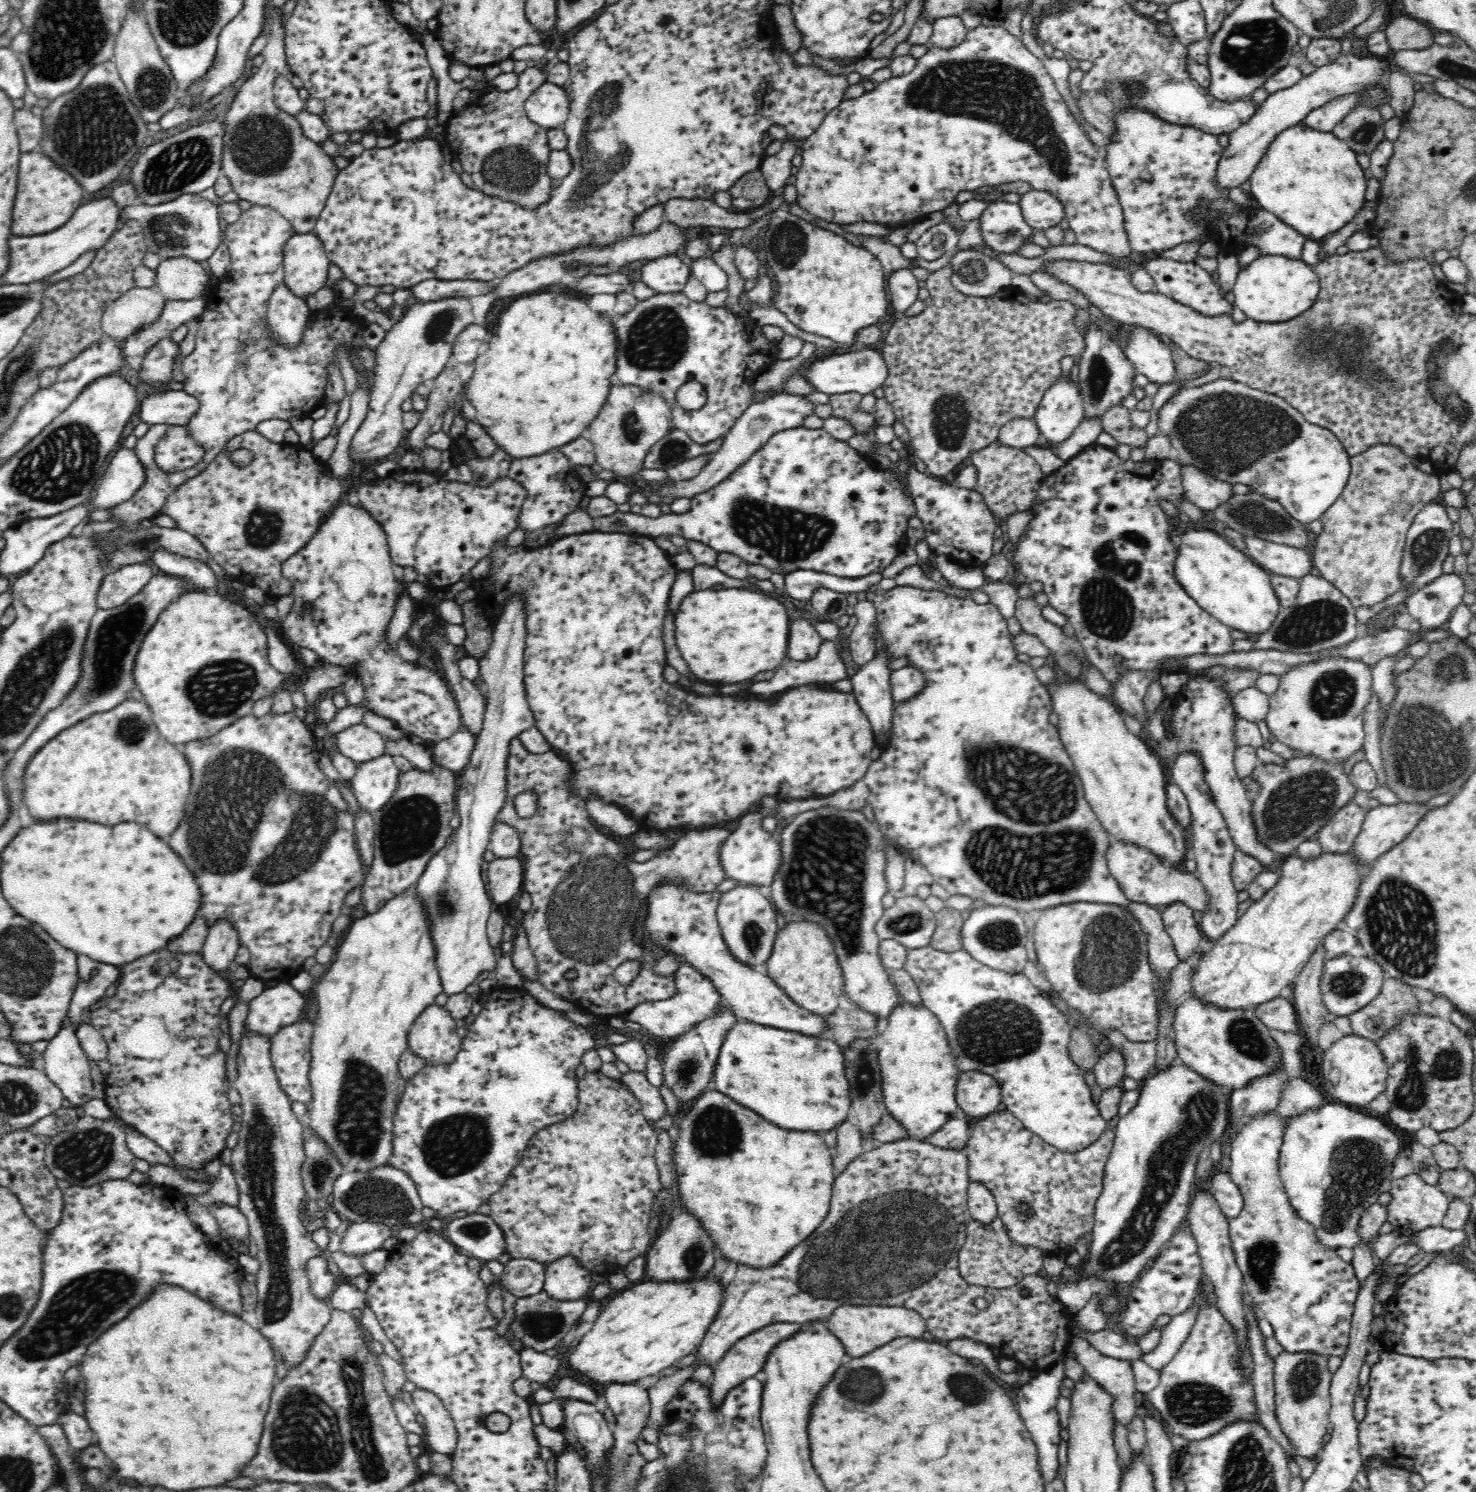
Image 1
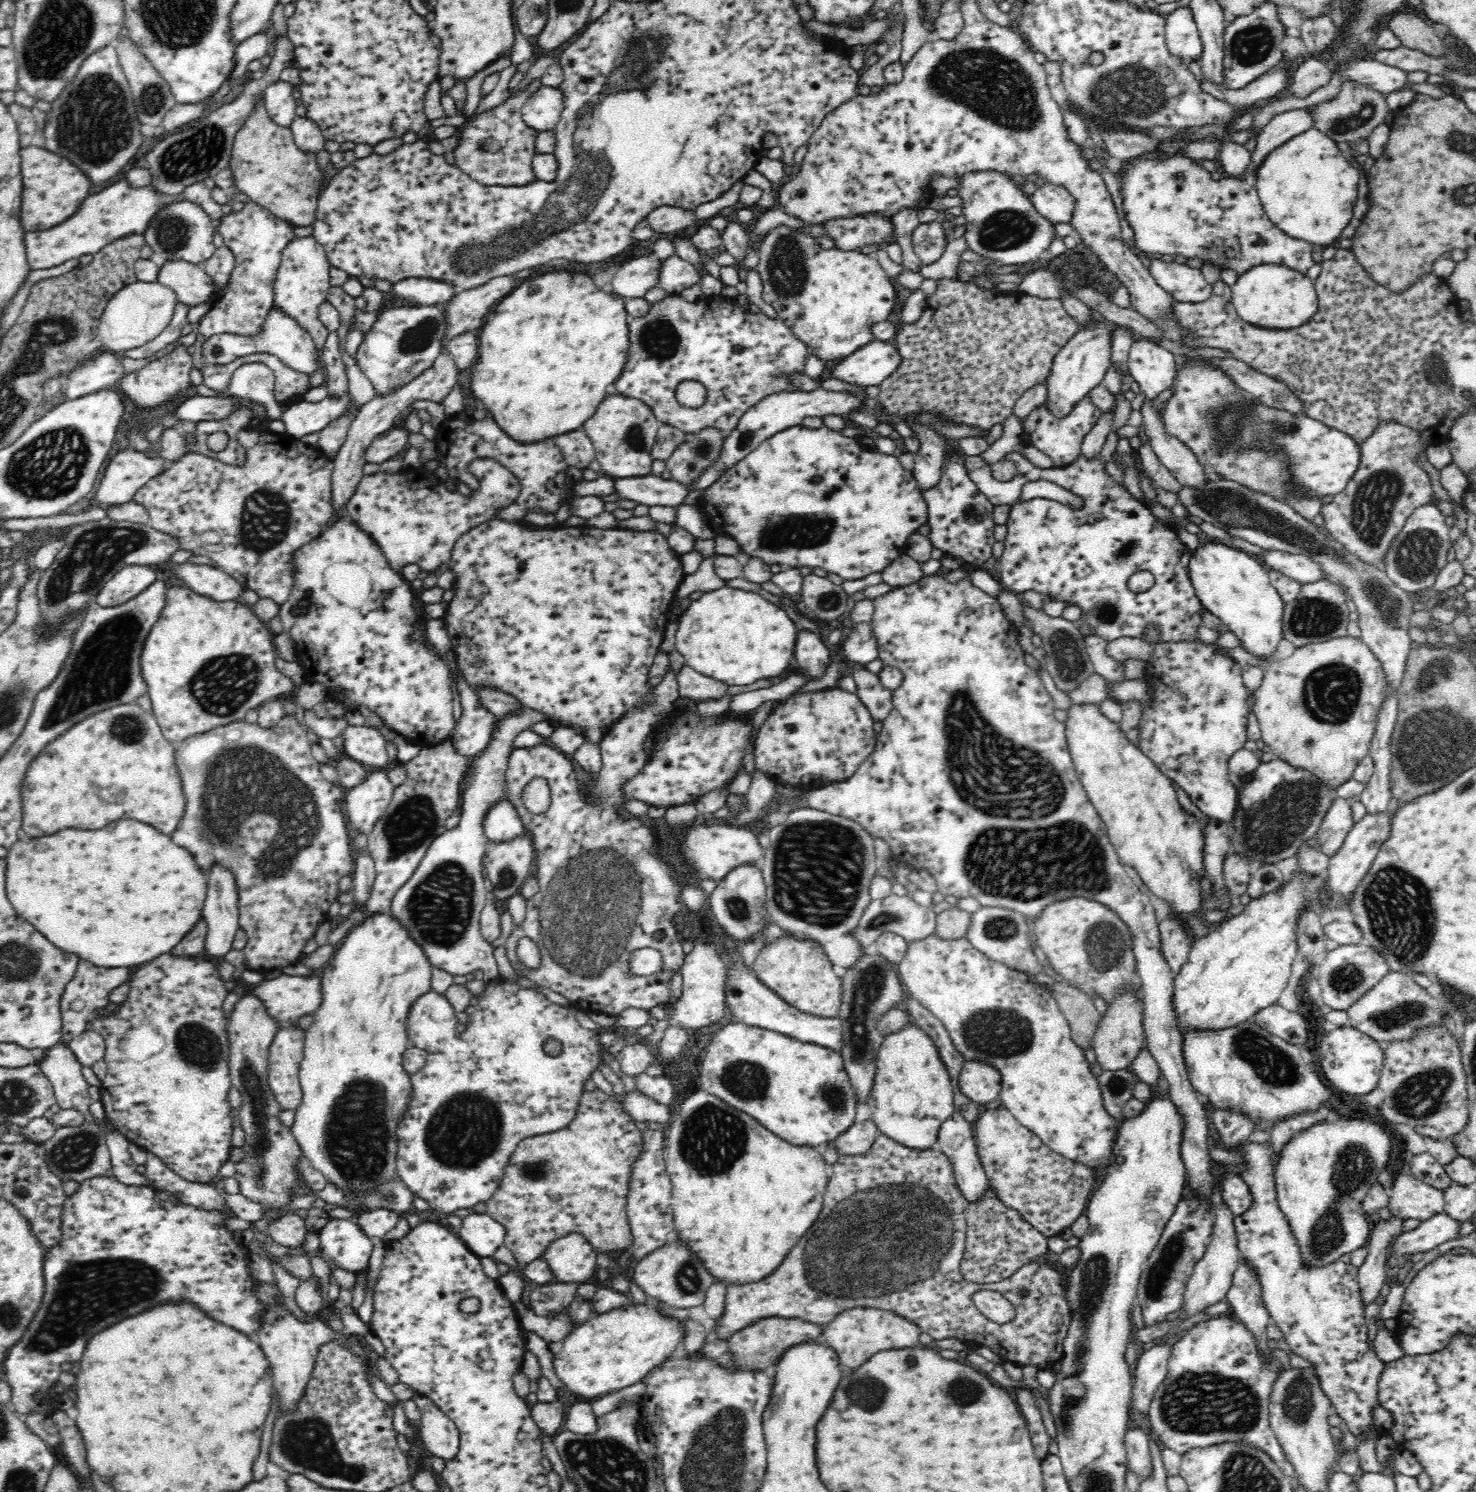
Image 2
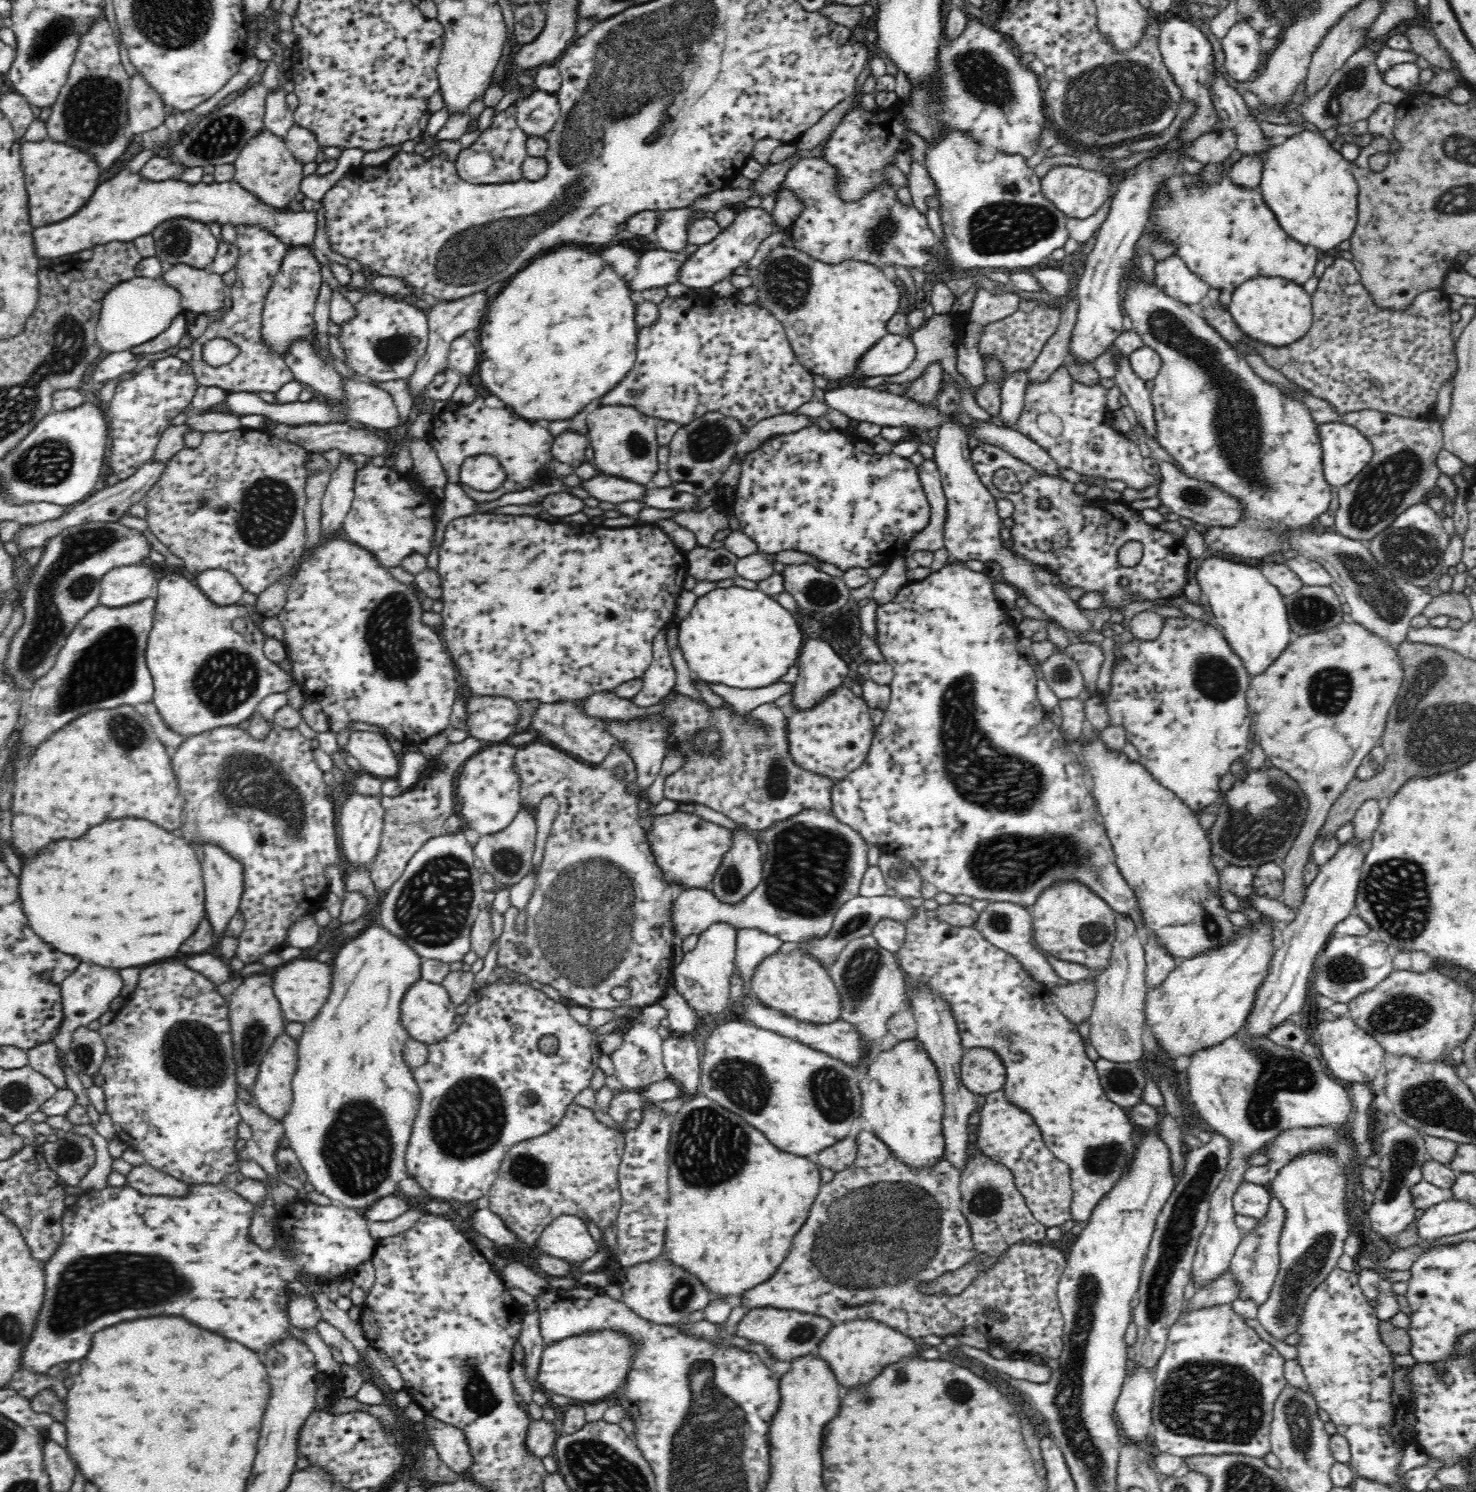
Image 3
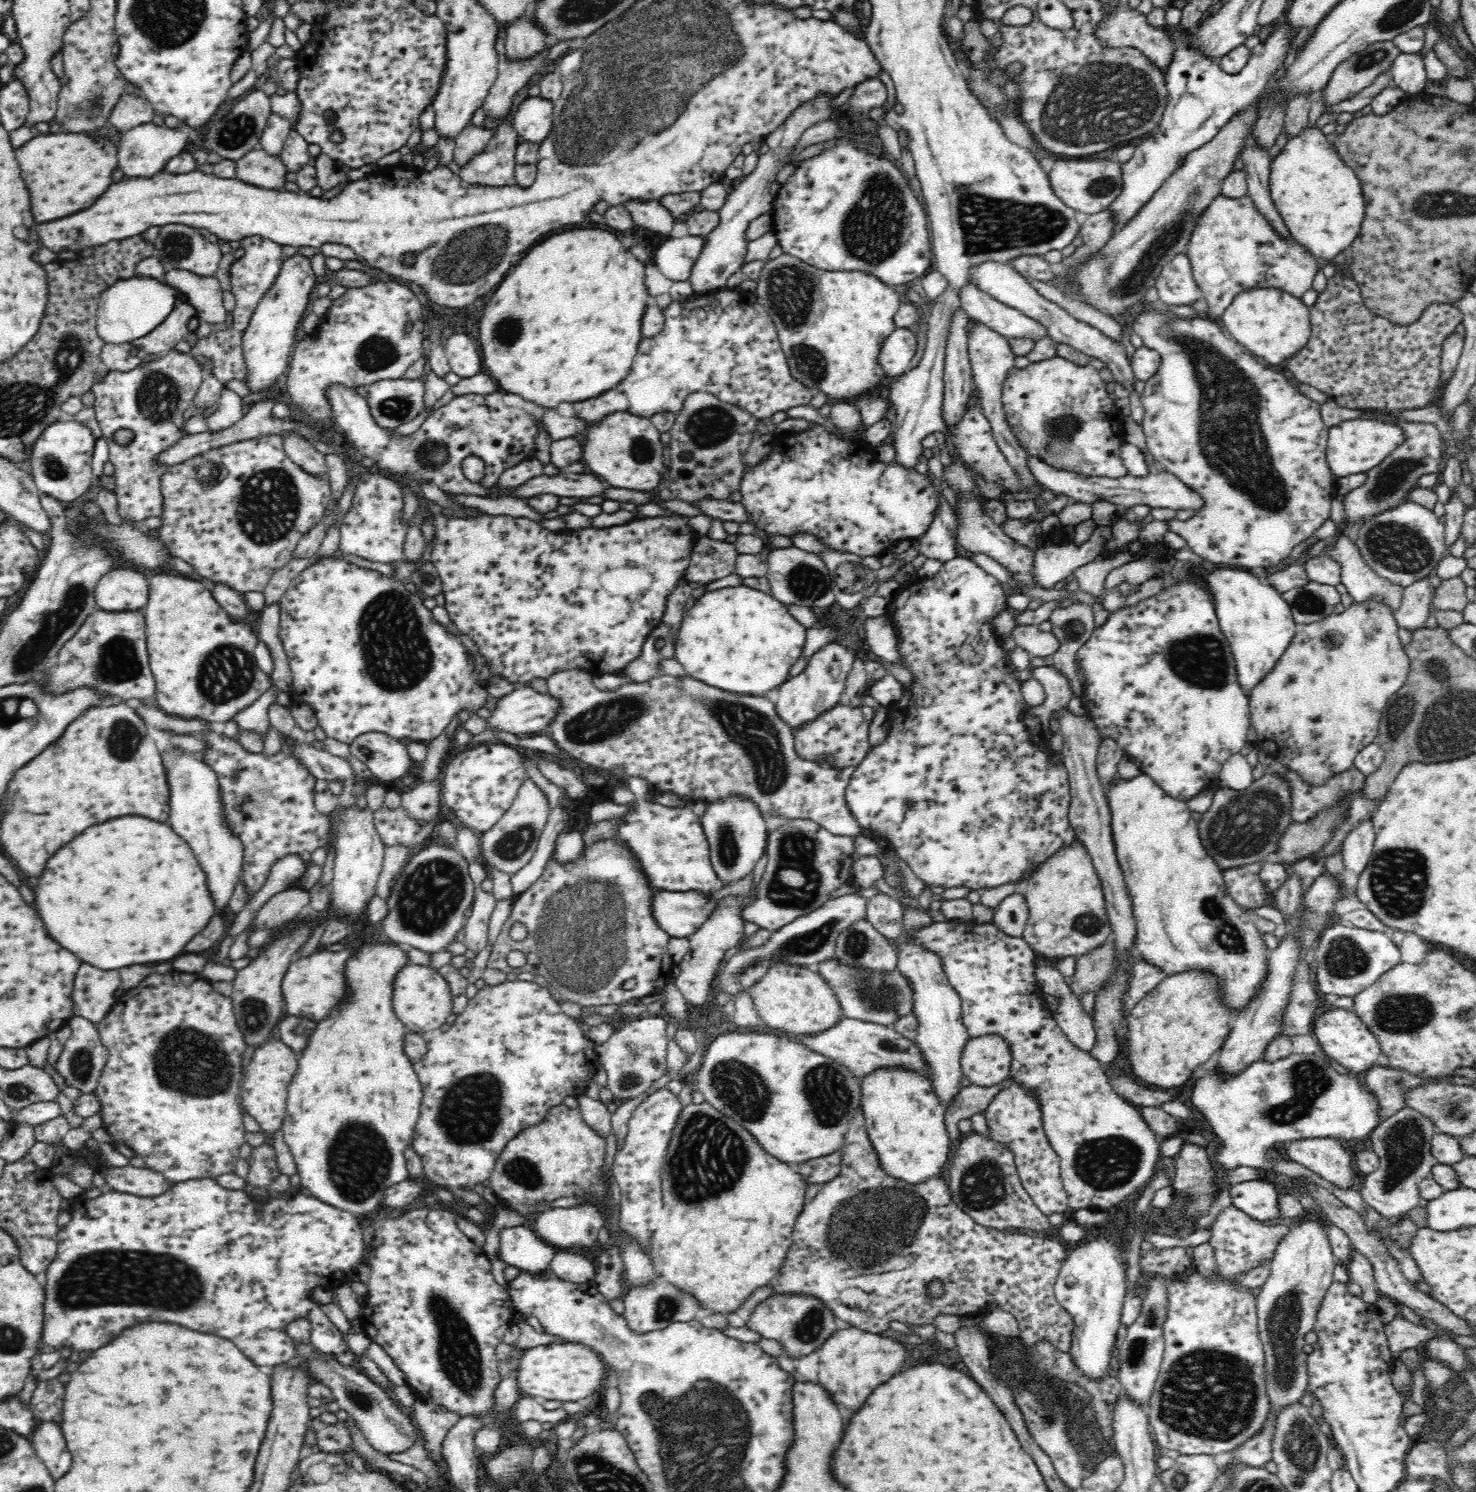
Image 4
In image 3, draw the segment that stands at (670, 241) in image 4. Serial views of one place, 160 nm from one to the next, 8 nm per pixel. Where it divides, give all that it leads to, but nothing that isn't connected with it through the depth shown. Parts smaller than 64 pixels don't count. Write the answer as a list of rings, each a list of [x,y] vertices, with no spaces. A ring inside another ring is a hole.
[[[686,243],[684,250],[650,250],[640,256],[637,274],[630,281],[631,288],[644,291],[652,288],[667,288],[669,284],[679,282],[680,273],[688,260],[698,250],[697,244]]]

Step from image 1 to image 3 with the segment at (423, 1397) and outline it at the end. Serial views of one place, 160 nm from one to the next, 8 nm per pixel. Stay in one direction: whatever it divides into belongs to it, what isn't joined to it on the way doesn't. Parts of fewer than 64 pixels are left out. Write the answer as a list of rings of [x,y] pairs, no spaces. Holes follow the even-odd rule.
[[[429,1414],[425,1419],[425,1428],[434,1441],[434,1448],[438,1451],[440,1459],[457,1475],[467,1476],[474,1458],[466,1433],[454,1425],[430,1417]]]

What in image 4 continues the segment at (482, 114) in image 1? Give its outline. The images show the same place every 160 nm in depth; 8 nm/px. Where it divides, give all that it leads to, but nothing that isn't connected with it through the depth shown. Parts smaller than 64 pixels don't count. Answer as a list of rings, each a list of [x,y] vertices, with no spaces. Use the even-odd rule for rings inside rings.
[[[510,119],[497,124],[494,136],[484,150],[460,168],[459,177],[464,182],[490,188],[516,185],[513,172],[517,164],[514,155],[521,141],[511,127]]]

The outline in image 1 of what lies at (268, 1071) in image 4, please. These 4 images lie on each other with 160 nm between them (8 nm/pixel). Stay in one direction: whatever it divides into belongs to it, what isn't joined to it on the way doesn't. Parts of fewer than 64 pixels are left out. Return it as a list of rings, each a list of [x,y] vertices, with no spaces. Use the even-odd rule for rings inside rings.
[[[305,1017],[294,1024],[281,1028],[278,1033],[271,1036],[271,1061],[283,1093],[291,1102],[302,1102],[305,1105],[312,1098],[307,1077],[309,1060],[311,1059],[311,1040],[313,1024]]]

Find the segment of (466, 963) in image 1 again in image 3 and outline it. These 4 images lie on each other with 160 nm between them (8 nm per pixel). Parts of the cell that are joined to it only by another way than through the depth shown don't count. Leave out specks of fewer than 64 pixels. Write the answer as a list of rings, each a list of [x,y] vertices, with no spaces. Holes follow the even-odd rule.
[[[460,830],[428,840],[408,861],[402,876],[384,892],[378,916],[379,926],[388,934],[401,938],[422,959],[432,958],[448,964],[462,962],[464,954],[471,950],[469,930],[473,920],[485,906],[484,889],[480,885],[481,874],[476,869],[473,848]]]

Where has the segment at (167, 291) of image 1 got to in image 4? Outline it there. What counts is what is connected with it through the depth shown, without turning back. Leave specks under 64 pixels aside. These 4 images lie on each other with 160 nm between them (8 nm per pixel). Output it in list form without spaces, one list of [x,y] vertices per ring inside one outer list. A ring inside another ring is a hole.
[[[176,269],[166,271],[162,281],[193,306],[200,321],[216,325],[229,320],[229,315],[222,305],[223,290],[216,276],[198,276]]]

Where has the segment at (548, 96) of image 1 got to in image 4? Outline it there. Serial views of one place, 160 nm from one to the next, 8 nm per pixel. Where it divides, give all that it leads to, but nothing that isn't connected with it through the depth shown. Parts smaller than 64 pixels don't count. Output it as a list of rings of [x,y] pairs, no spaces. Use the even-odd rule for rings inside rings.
[[[525,97],[512,112],[510,123],[522,142],[540,145],[553,127],[553,101],[539,97]]]

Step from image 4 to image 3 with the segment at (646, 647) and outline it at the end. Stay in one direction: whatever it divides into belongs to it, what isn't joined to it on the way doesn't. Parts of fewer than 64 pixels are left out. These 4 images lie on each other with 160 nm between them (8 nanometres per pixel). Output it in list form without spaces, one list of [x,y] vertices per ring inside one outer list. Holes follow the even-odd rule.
[[[666,628],[652,641],[653,657],[648,668],[641,674],[641,689],[631,701],[638,707],[647,708],[658,704],[674,687],[676,671],[668,654]]]

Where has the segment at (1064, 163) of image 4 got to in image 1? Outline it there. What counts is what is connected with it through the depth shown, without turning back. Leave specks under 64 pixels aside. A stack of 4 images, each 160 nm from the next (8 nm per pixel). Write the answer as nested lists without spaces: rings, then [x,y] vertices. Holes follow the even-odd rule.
[[[1032,188],[1020,197],[1019,203],[1024,219],[1035,230],[1045,231],[1058,226],[1060,221],[1064,220],[1064,205],[1055,194]]]

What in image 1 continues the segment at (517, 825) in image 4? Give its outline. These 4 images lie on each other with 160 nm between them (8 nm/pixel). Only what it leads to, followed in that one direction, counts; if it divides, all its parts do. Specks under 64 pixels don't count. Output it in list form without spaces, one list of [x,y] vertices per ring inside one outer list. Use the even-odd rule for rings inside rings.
[[[521,854],[496,857],[489,862],[487,876],[494,904],[507,903],[523,890],[524,859]]]

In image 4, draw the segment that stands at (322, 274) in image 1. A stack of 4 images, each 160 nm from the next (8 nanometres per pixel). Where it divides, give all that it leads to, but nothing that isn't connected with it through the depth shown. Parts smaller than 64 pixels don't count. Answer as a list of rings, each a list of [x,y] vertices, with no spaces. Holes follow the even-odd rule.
[[[296,254],[285,258],[275,284],[256,305],[248,324],[241,334],[241,353],[244,359],[243,382],[250,394],[264,394],[276,386],[288,367],[291,344],[300,330],[302,318],[310,302],[310,294],[317,283],[315,272],[306,256]]]

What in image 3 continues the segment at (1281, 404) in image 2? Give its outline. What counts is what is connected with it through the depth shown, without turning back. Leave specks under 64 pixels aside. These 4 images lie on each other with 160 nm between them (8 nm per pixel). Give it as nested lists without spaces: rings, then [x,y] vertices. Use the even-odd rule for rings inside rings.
[[[1280,387],[1280,391],[1302,399],[1310,407],[1312,417],[1318,424],[1348,423],[1360,429],[1374,445],[1370,464],[1338,490],[1340,506],[1335,511],[1334,524],[1337,533],[1366,542],[1386,528],[1398,513],[1414,504],[1426,502],[1428,491],[1436,486],[1436,479],[1441,473],[1436,460],[1444,448],[1444,417],[1409,419],[1370,409],[1340,413],[1332,403],[1312,394],[1296,394],[1283,387]]]

